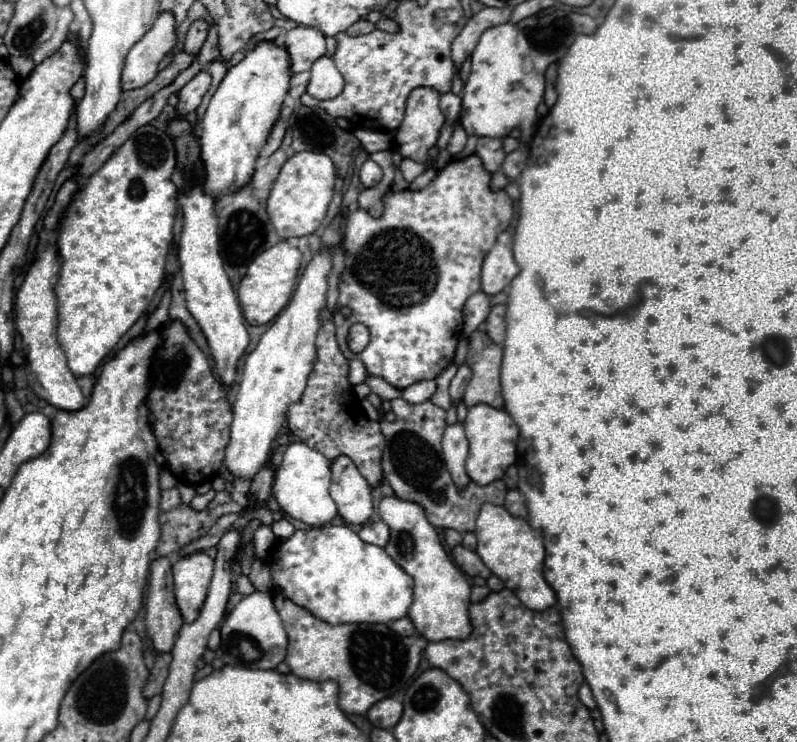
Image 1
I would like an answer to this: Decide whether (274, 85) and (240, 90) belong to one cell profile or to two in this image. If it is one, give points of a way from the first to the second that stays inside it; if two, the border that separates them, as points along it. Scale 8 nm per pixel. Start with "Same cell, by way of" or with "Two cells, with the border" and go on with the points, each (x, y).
Same cell, by way of (248, 96)

